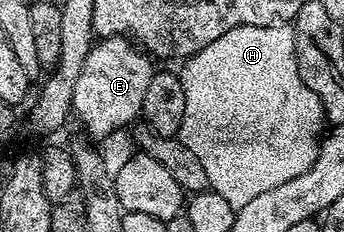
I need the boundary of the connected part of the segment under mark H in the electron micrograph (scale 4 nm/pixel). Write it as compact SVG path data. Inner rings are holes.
M240 25L227 35L219 35L215 43L207 43L203 51L188 58L179 69L183 95L187 95L187 111L181 124L179 140L207 174L209 189L223 195L233 209L239 210L255 195L303 175L315 163L317 149L321 146L325 113L319 99L299 75L297 44L289 25L251 27Z

